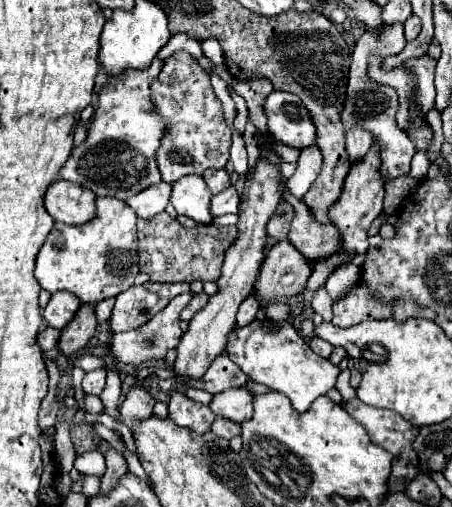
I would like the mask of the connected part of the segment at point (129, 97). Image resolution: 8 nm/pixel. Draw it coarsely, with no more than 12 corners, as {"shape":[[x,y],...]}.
{"shape":[[108,79],[62,179],[122,201],[162,181],[150,83]]}

